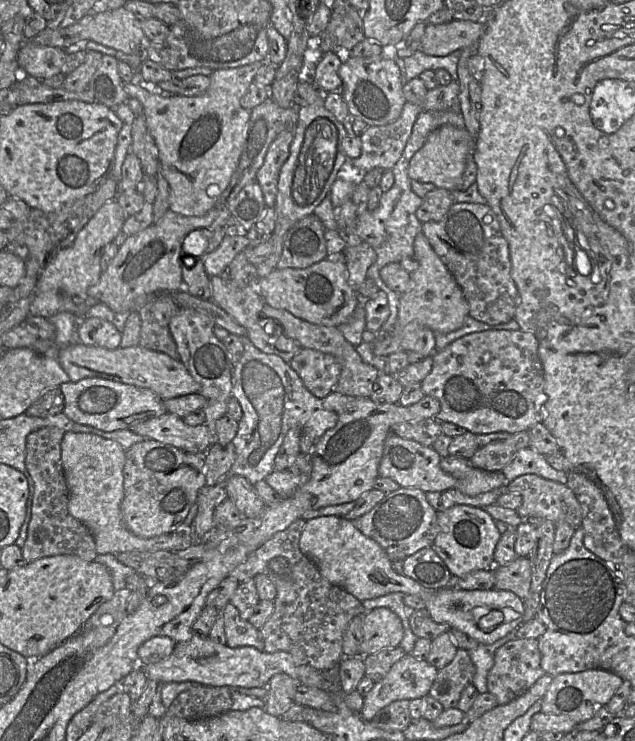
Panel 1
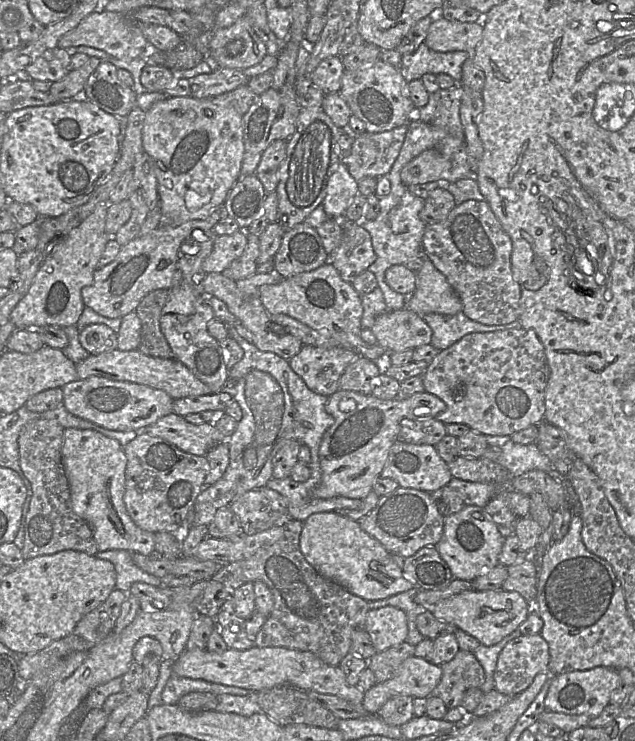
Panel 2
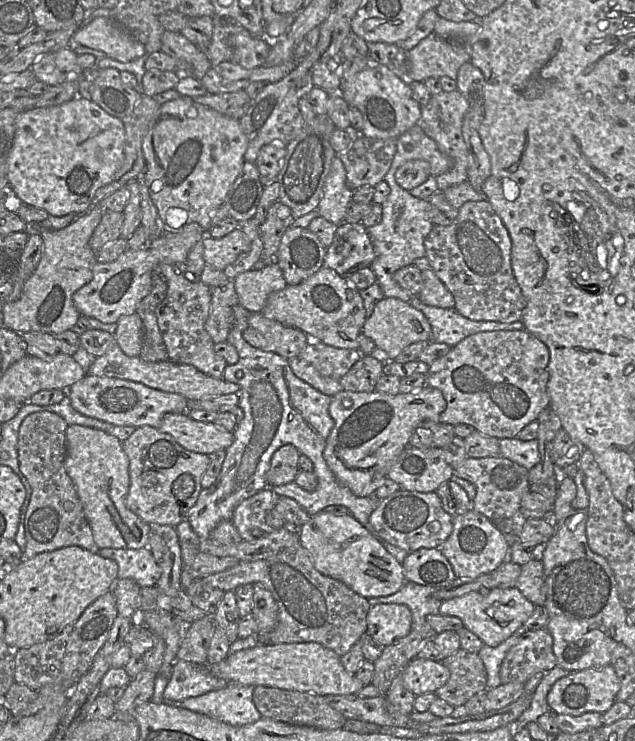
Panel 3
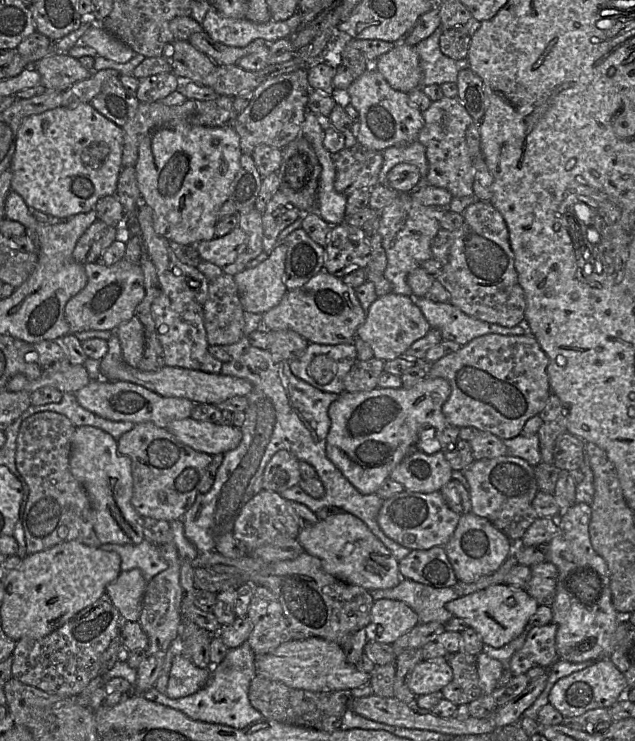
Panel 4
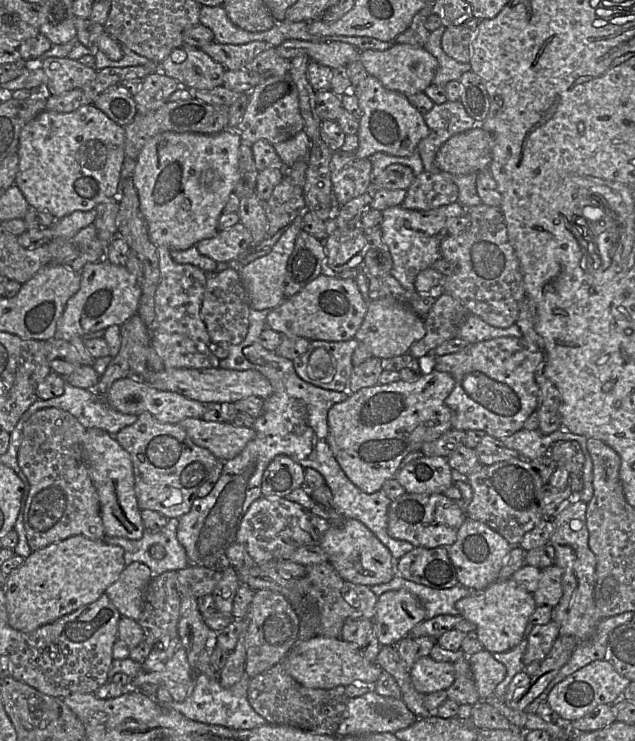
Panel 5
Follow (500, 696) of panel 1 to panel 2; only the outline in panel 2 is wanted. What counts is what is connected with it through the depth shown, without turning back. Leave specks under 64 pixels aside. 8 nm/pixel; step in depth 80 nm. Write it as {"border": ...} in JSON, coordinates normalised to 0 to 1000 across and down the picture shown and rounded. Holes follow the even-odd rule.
{"border":[[[852,856],[820,857],[797,869],[778,906],[780,931],[805,942],[828,931],[849,908],[863,906],[865,872]]]}

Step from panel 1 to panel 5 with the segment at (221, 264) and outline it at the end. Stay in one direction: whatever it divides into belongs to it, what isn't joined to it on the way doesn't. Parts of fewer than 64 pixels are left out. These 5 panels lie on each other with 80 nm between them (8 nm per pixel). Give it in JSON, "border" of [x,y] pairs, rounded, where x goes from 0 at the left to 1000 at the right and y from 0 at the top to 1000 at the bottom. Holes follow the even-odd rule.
{"border":[[[378,300],[365,306],[343,313],[337,320],[320,323],[310,328],[309,335],[318,345],[326,345],[337,352],[361,354],[372,348],[380,348],[387,344],[387,339],[395,335],[397,318],[394,313]]]}

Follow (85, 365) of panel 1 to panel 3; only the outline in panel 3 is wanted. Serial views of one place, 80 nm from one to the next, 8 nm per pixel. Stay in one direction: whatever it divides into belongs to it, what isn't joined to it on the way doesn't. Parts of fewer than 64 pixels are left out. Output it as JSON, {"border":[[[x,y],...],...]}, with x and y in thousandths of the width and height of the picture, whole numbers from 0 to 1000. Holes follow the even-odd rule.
{"border":[[[183,460],[162,479],[150,483],[137,501],[137,506],[219,516],[252,528],[283,532],[294,540],[313,540],[321,534],[373,530],[378,526],[373,517],[329,507],[296,491],[276,490],[268,486],[230,489],[220,480],[203,482],[194,476]]]}

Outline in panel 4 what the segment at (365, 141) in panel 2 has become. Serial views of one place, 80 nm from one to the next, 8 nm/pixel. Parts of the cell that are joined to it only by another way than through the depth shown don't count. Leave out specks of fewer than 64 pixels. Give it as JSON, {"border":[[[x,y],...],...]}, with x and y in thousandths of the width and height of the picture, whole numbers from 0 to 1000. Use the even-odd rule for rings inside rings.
{"border":[[[562,193],[523,208],[529,228],[528,255],[550,266],[559,256],[587,254],[603,223],[603,204],[584,202]]]}

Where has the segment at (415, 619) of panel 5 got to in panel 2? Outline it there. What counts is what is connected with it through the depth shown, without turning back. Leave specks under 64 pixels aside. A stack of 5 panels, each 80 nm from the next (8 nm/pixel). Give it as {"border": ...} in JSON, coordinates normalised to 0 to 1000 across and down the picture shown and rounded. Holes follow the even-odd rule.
{"border":[[[620,818],[581,822],[573,849],[594,880],[602,880],[638,865],[643,856],[641,831],[635,823]]]}

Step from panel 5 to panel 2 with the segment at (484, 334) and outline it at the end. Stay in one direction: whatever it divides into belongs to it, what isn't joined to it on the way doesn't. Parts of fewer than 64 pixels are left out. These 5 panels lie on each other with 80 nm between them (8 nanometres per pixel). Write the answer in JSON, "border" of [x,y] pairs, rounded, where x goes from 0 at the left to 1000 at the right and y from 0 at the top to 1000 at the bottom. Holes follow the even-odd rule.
{"border":[[[729,421],[715,425],[676,422],[665,429],[680,444],[679,466],[691,474],[709,468],[740,449],[819,444],[822,441],[817,432],[802,437],[764,439],[739,430]]]}

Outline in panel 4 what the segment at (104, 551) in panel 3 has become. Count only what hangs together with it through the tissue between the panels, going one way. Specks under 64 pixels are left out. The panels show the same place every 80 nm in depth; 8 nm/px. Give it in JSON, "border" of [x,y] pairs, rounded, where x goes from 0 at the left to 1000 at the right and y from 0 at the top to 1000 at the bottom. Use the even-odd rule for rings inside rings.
{"border":[[[230,727],[216,735],[169,733],[159,734],[157,740],[186,746],[191,753],[191,771],[216,767],[231,785],[266,765],[261,756],[252,749],[250,738]]]}

